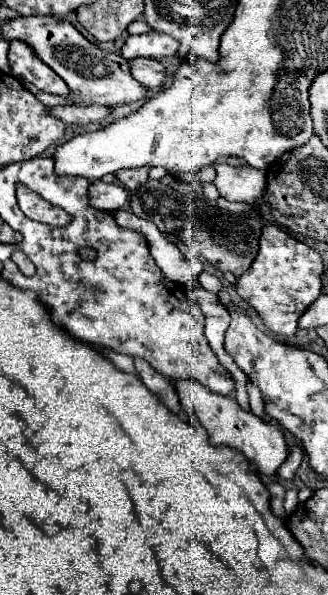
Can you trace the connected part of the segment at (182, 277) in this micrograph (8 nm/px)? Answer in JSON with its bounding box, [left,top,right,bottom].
[112,210,204,286]

